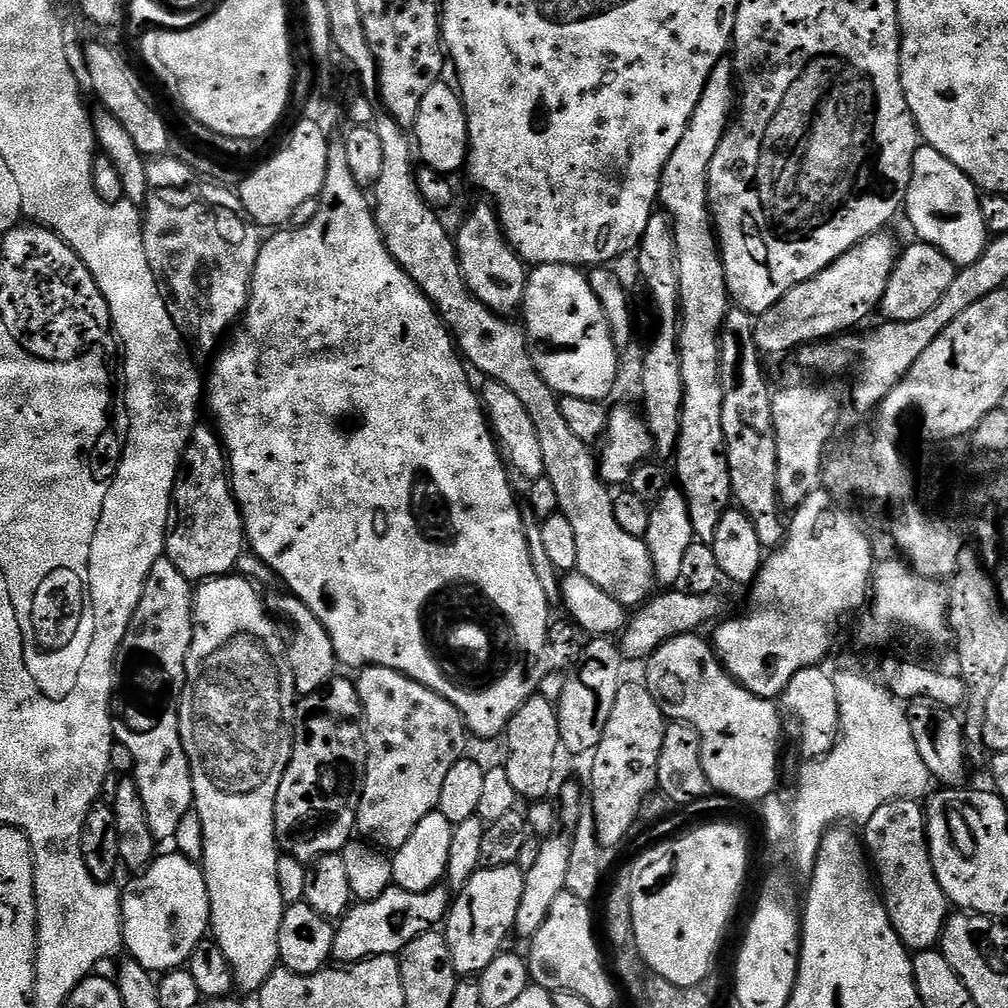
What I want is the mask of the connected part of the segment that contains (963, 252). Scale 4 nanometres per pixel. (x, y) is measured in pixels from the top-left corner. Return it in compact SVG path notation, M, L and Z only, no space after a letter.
M921 146L917 148L912 163L912 173L910 174L910 186L904 199L903 211L908 212L908 220L912 223L912 228L917 232L919 239L925 244L933 244L946 258L950 258L957 266L973 264L978 262L982 250L987 246L990 239L988 227L984 225L982 218L982 206L980 205L981 193L977 186L967 174L958 170L950 158L938 154L938 150Z

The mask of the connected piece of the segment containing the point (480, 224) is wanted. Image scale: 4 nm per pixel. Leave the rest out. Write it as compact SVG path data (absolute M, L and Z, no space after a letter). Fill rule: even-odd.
M491 203L480 204L464 220L460 233L455 233L456 257L460 260L460 269L464 275L466 286L497 316L511 317L511 312L521 311L529 269L524 260L513 250L500 225L497 209ZM489 204L489 205L488 205Z

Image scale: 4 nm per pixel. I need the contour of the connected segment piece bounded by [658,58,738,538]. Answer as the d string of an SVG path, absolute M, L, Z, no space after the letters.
M725 58L716 63L716 66L710 78L706 82L706 86L702 90L702 98L698 102L698 106L694 110L694 114L690 118L690 122L686 126L686 134L682 134L682 142L678 142L674 154L670 154L670 162L666 162L666 170L660 179L660 195L658 197L659 203L664 204L663 211L670 217L672 225L672 233L676 239L676 269L680 275L680 302L678 305L678 343L680 346L680 365L682 366L682 382L684 383L684 409L682 410L682 426L680 427L680 441L677 444L677 450L674 454L676 459L676 472L674 474L680 478L678 486L684 493L688 505L690 506L690 522L692 523L692 531L697 537L708 538L711 537L713 530L718 526L718 522L722 522L724 512L729 511L730 505L733 503L732 498L732 483L730 482L730 466L728 465L728 451L726 450L726 442L724 441L724 431L722 430L722 402L724 395L722 394L722 382L720 381L720 330L724 325L724 320L728 317L730 311L730 297L728 294L728 283L724 277L724 262L720 259L720 245L712 213L708 206L708 171L710 170L710 158L714 158L714 150L718 150L718 142L722 142L722 138L726 134L728 125L734 116L734 109L738 104L738 81L734 71L734 65L731 59Z

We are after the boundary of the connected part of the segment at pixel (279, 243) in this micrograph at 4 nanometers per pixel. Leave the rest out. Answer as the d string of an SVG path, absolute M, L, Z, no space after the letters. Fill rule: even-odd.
M333 139L328 146L328 169L326 182L318 197L318 214L314 214L309 224L277 231L269 235L272 236L269 240L267 237L261 243L258 262L252 275L248 306L244 309L242 319L235 325L230 339L211 361L212 373L206 376L206 408L212 411L211 423L224 444L224 451L228 453L232 493L236 495L244 519L244 535L251 555L262 558L266 566L274 569L282 584L284 580L283 587L298 597L320 619L330 634L337 661L343 667L345 664L355 670L369 666L389 668L411 680L417 680L456 707L471 735L473 732L484 740L492 740L495 736L500 738L505 735L515 712L538 692L540 680L546 671L546 660L532 660L528 668L520 664L520 672L512 672L512 680L504 680L500 688L492 688L492 692L484 692L484 696L468 696L468 692L452 688L452 684L448 684L448 680L436 672L436 664L428 660L428 652L424 652L424 644L420 644L420 624L416 624L416 612L420 612L424 596L428 596L432 588L440 588L444 580L456 580L456 576L464 576L464 580L476 580L476 584L484 584L484 588L492 592L492 600L496 600L496 604L500 604L500 608L512 616L512 624L516 624L516 632L520 632L520 644L528 644L528 652L532 652L532 656L546 656L549 647L550 605L538 583L538 574L534 574L534 565L530 562L530 550L526 546L526 534L520 517L521 505L516 504L516 496L512 493L512 484L508 481L509 469L502 459L498 441L492 435L481 397L468 381L469 369L458 355L457 345L436 312L436 307L412 281L410 274L406 274L404 267L388 253L384 237L376 225L373 205L369 197L368 200L364 197L367 196L365 189L354 182L354 173L350 171L347 160L343 139ZM423 472L432 479L432 484L436 487L433 488L435 495L452 500L452 516L456 516L456 528L460 528L460 540L456 540L456 548L428 548L428 544L416 536L416 524L412 524L412 516L408 516L408 499L417 491L416 479Z

